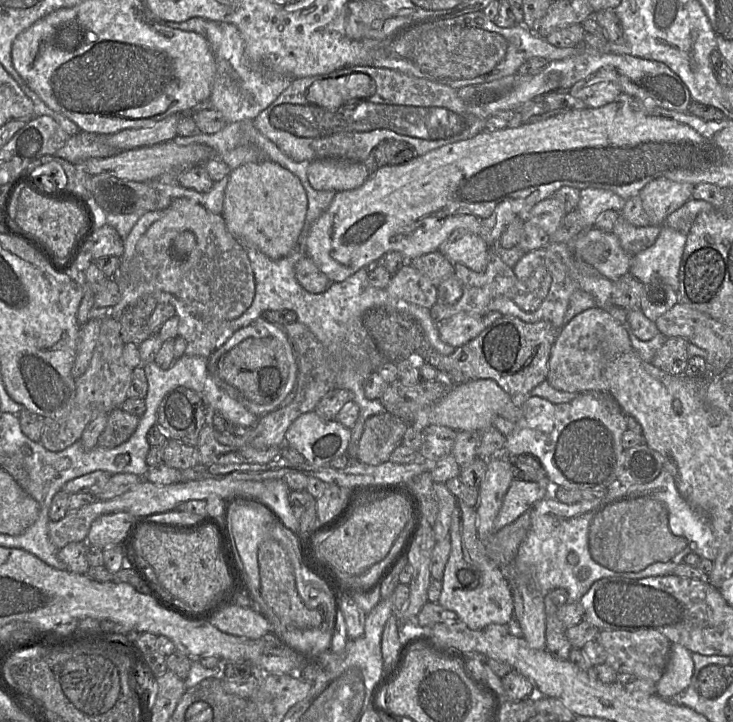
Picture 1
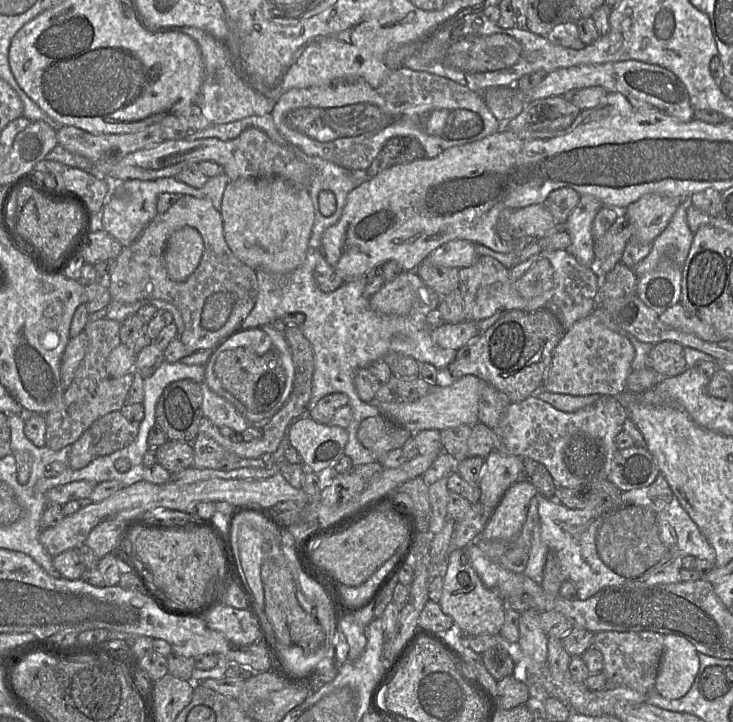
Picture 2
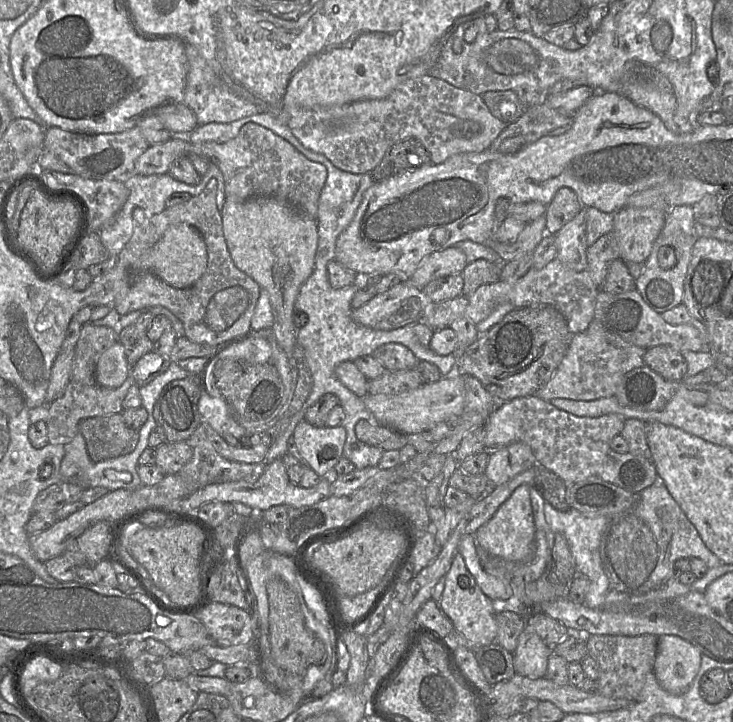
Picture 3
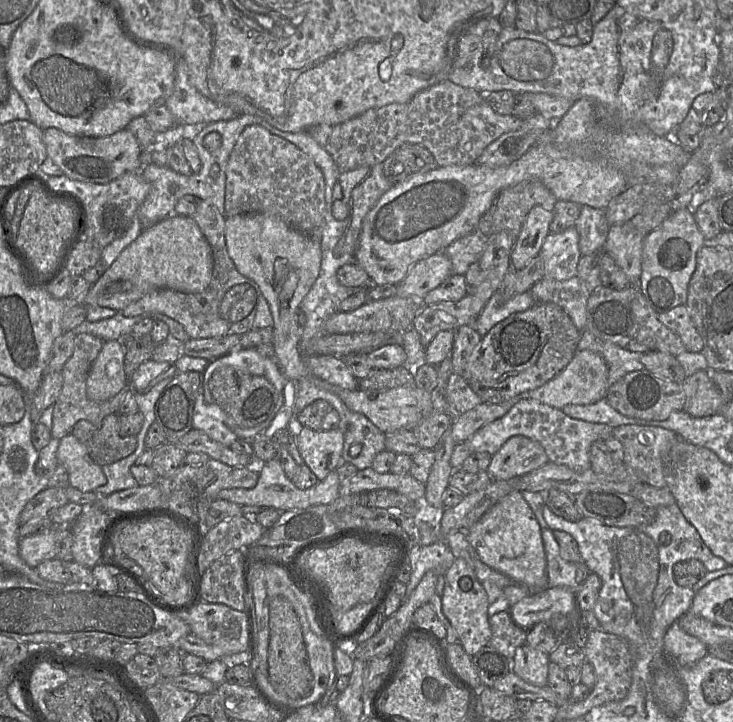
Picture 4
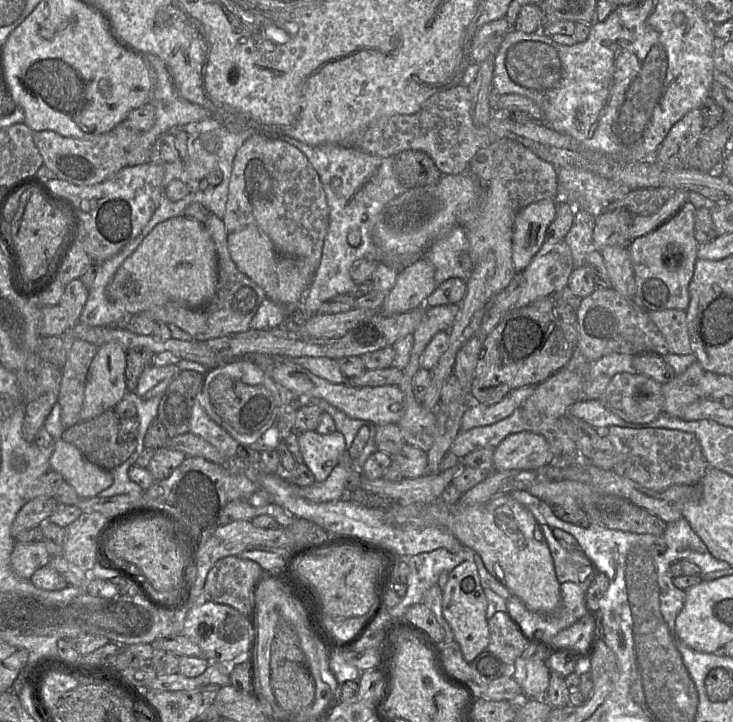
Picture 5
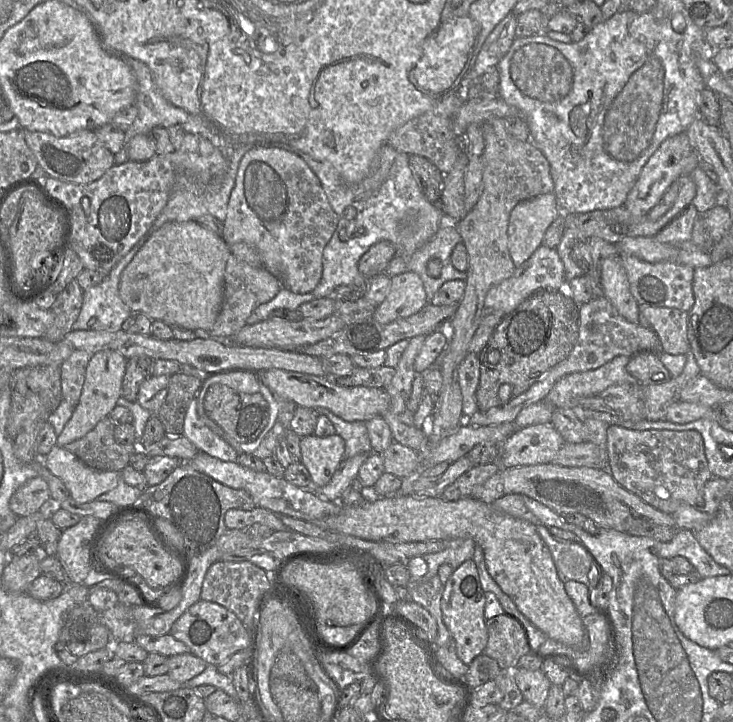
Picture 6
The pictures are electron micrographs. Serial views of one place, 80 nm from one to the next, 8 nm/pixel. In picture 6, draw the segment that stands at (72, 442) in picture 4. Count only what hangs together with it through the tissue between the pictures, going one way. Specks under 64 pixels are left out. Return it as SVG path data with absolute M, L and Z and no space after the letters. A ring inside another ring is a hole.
M55 445L45 457L40 458L45 468L62 480L69 491L70 497L78 503L96 500L98 496L109 492L118 485L120 472L97 470L89 467L64 447Z

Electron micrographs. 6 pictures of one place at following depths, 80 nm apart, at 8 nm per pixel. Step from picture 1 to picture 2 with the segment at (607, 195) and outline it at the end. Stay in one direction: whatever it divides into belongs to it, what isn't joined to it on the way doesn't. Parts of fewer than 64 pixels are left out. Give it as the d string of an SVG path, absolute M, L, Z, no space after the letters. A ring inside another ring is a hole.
M582 195L565 225L571 238L568 252L583 266L593 268L594 242L592 224L603 204L593 196Z

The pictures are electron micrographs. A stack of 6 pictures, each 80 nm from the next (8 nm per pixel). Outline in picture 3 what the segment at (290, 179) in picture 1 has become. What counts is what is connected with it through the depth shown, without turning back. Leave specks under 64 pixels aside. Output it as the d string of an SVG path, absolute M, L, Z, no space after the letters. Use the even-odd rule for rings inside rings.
M272 197L243 201L226 198L221 216L231 258L239 270L268 292L274 316L272 331L279 346L292 359L298 330L293 322L294 305L301 286L315 267L317 222L315 218Z

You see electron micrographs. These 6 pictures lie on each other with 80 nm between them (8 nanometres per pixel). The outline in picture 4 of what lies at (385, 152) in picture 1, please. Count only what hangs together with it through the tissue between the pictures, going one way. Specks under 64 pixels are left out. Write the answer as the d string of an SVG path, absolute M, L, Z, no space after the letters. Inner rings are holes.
M411 143L399 146L382 164L384 175L392 184L439 167L427 148Z

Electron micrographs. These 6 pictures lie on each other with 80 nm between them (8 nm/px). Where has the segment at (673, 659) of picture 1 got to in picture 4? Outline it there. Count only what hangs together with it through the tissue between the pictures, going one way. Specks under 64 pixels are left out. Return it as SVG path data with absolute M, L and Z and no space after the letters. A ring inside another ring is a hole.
M677 621L665 633L664 648L680 666L691 666L708 654L705 644L682 630Z

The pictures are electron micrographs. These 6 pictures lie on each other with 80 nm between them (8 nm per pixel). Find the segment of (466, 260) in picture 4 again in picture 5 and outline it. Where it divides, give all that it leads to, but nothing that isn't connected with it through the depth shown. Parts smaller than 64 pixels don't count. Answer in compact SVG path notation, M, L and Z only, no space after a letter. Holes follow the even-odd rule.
M462 226L454 227L446 236L429 245L422 258L434 266L438 286L450 278L469 279L470 271L460 264L460 257L468 253L468 248L469 242Z

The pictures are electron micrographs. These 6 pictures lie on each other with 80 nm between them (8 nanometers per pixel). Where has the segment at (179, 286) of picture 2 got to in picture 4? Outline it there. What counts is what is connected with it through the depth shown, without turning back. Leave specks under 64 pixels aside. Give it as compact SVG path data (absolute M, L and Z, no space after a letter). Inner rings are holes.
M202 200L192 218L212 249L213 273L209 286L199 293L157 289L117 312L126 317L145 318L153 314L168 316L180 323L191 339L219 338L246 333L252 329L258 303L263 294L253 280L239 273L228 254L225 240L226 216L214 204Z

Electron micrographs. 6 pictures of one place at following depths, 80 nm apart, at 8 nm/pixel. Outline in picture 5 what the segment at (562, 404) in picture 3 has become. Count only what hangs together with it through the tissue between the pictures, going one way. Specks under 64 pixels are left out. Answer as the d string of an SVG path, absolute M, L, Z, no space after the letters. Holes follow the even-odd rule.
M598 399L579 400L568 408L568 413L600 430L606 430L612 426L625 428L625 424L636 425L636 427L647 425L647 423L632 423L623 420L605 408Z

